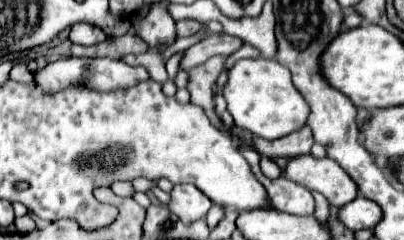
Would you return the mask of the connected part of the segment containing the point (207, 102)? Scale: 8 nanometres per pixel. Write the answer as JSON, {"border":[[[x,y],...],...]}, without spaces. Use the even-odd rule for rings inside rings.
{"border":[[[213,56],[209,58],[205,64],[199,64],[199,68],[191,68],[189,76],[189,92],[191,92],[191,104],[197,104],[201,106],[211,124],[215,124],[217,128],[225,130],[223,122],[215,116],[215,102],[213,102],[213,84],[217,82],[217,76],[223,72],[225,68],[225,56]]]}

